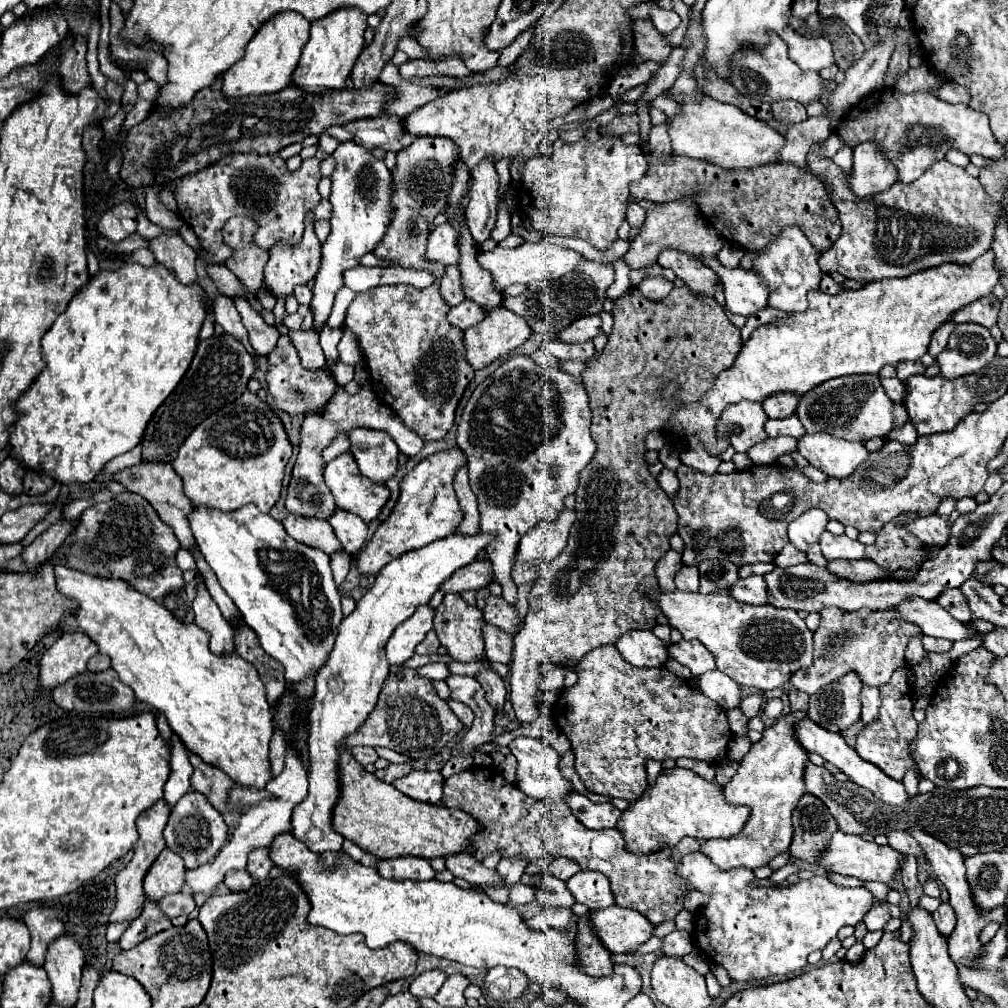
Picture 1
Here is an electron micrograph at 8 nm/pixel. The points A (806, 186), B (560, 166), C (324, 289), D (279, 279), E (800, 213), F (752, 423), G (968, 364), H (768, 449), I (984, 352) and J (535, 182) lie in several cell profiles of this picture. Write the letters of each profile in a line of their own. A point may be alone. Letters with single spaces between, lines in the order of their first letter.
A E
B J
C
D
F
G I
H

